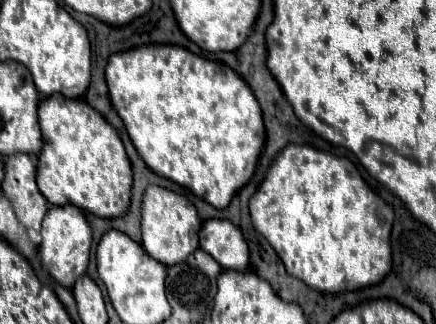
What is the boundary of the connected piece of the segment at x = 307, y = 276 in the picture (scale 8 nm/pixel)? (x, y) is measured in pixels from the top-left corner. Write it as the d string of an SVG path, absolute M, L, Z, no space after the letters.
M289 144L273 160L263 184L259 186L259 190L253 194L253 198L249 202L249 212L251 212L251 220L253 220L255 230L275 248L275 252L279 254L281 262L287 268L287 272L291 276L303 280L307 286L319 290L319 292L337 294L337 292L345 292L345 290L359 290L359 288L365 288L365 286L373 286L373 284L379 284L385 278L385 274L391 270L389 234L391 234L391 226L393 226L393 210L377 196L375 191L363 182L357 166L347 158L339 158L339 156L329 154L329 152L323 152L323 150L317 150L317 148L311 148L311 146L303 146L303 144Z

